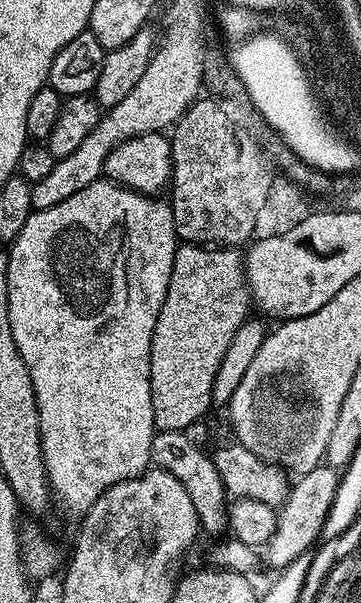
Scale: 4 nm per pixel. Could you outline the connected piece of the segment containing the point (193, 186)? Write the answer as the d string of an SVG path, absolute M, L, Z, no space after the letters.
M244 92L204 97L194 101L172 126L173 197L168 198L168 203L173 210L175 231L182 242L210 247L241 247L255 234L259 211L267 200L273 181L279 176L277 157L287 153L287 145Z

